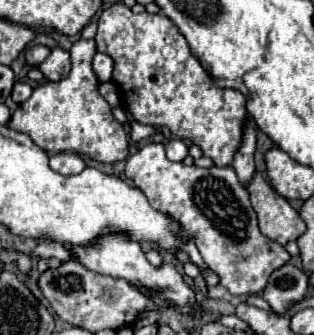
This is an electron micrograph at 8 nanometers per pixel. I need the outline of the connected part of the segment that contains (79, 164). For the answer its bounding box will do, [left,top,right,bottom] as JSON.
[49,152,85,172]

